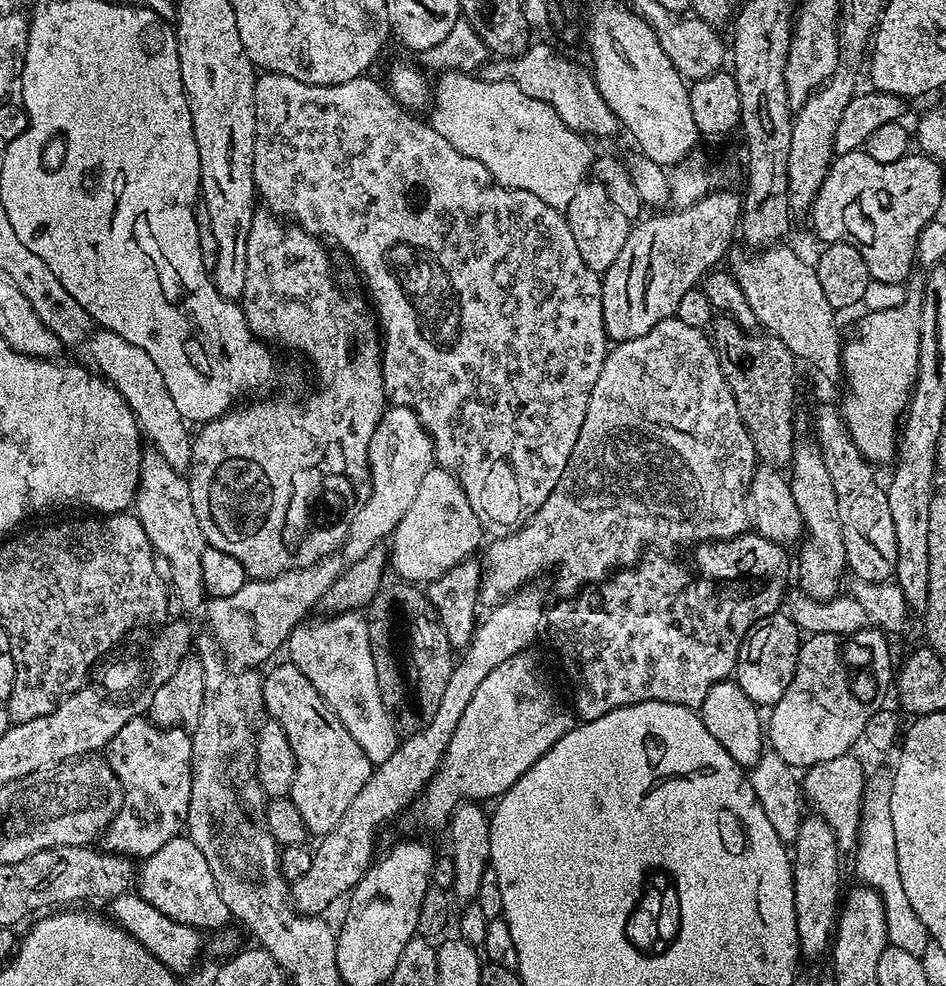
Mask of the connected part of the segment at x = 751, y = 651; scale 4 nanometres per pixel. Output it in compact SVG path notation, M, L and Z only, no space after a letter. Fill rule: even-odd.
M783 611L759 620L744 635L744 641L736 659L734 679L738 686L742 686L746 698L750 698L758 706L765 706L764 704L773 706L778 703L796 673L801 643L800 628L792 621L791 616Z

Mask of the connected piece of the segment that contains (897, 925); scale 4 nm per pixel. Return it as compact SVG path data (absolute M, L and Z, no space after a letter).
M886 771L876 772L867 777L864 786L864 803L860 809L860 838L856 842L856 872L863 883L873 888L882 898L886 910L888 926L888 943L908 953L921 957L930 941L926 926L922 926L922 918L914 914L914 906L910 906L910 898L906 898L906 890L902 890L902 874L898 874L898 842L894 842L894 821L890 819L890 794L892 778Z

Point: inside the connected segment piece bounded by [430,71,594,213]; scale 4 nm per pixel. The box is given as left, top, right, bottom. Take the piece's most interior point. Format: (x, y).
(525, 144)

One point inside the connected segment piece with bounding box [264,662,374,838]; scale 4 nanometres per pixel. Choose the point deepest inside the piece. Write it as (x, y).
(330, 768)

